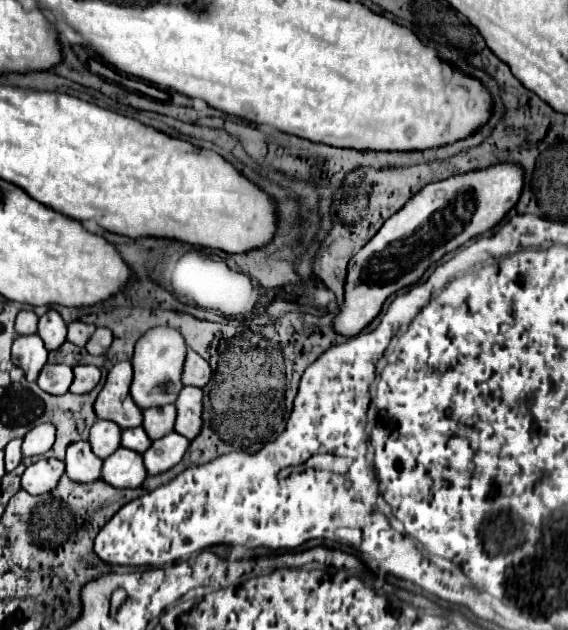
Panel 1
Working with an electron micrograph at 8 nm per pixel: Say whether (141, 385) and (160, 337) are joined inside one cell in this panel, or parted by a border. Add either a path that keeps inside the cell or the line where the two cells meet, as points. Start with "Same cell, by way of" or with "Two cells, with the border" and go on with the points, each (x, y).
Same cell, by way of (147, 361)

